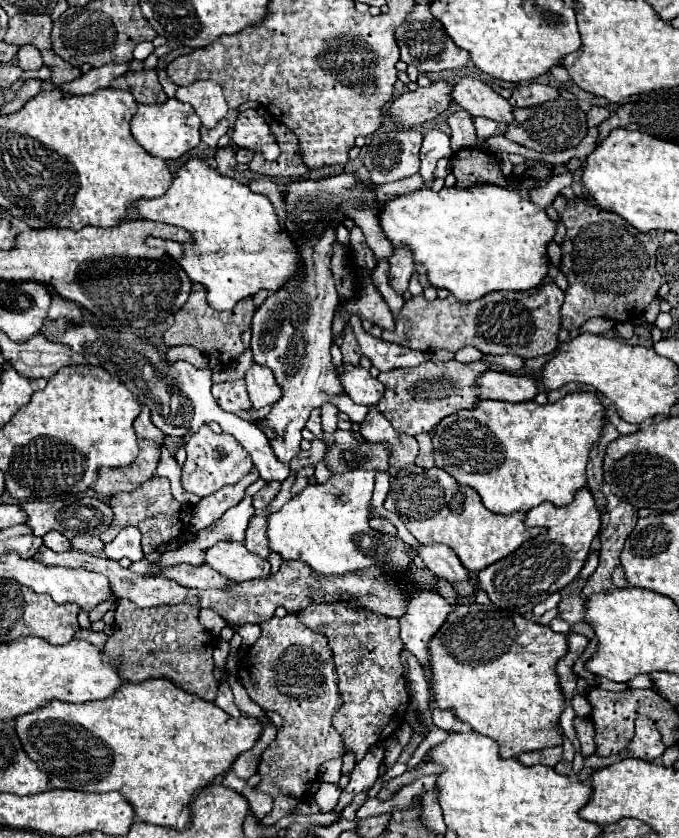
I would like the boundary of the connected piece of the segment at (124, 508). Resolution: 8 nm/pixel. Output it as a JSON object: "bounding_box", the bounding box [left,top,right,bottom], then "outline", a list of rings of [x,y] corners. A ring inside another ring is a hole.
{"bounding_box":[100,476,192,554],"outline":[[[154,476],[140,488],[128,494],[116,494],[110,498],[110,506],[114,510],[114,520],[106,532],[100,534],[102,542],[112,542],[120,528],[124,526],[136,526],[142,532],[142,550],[144,554],[152,554],[156,548],[166,546],[172,542],[172,538],[182,538],[184,528],[190,524],[192,518],[192,506],[176,502],[174,496],[170,494],[170,480]]]}

